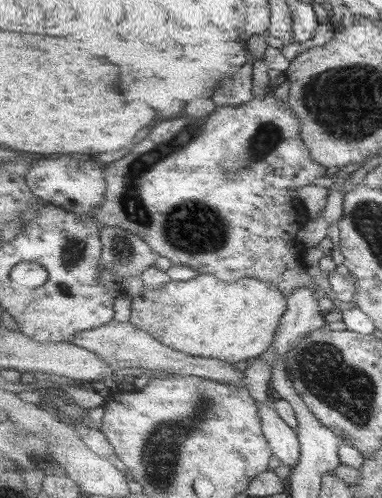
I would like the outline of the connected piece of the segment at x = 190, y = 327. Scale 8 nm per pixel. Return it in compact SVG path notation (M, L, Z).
M211 273L200 275L197 279L192 279L191 281L178 282L173 280L171 283L167 283L163 289L149 289L149 287L143 286L143 291L141 291L139 295L131 297L131 299L133 301L131 321L137 327L154 335L161 343L172 347L174 350L191 354L192 356L222 359L231 363L245 361L245 359L251 361L262 357L264 353L272 350L273 343L275 343L275 339L277 339L277 331L279 331L279 327L281 327L281 321L284 321L284 315L288 313L288 297L285 296L285 292L275 286L275 284L259 278L243 278L237 282L223 282L217 275Z

